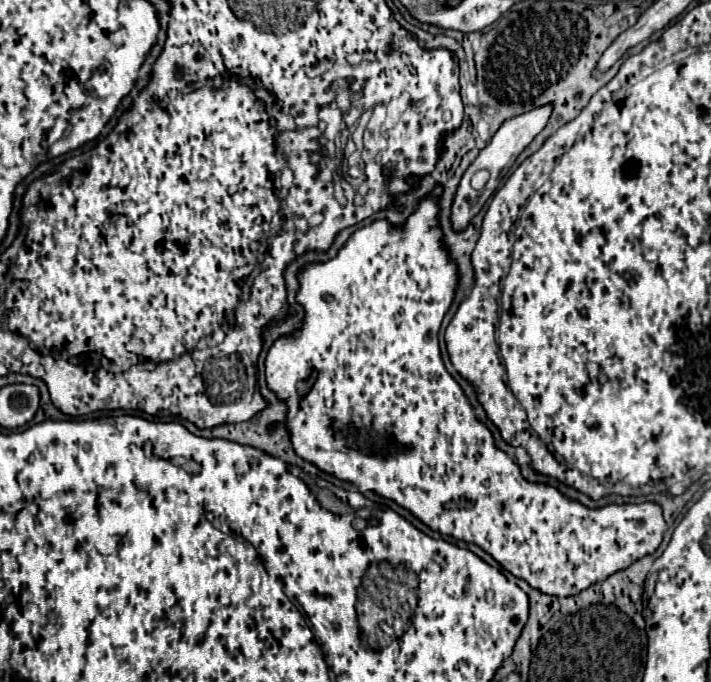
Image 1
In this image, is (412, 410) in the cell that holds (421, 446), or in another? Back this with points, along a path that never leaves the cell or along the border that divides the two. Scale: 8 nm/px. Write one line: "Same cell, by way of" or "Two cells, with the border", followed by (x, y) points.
Same cell, by way of (416, 441)

